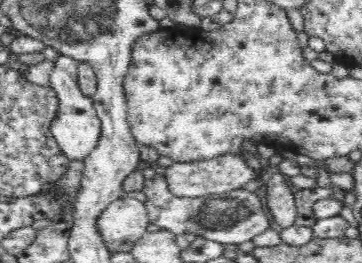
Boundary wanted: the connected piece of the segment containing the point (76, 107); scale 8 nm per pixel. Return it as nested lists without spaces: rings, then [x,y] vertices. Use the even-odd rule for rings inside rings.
[[[60,55],[54,61],[50,75],[50,86],[59,100],[57,115],[53,118],[50,130],[59,145],[62,154],[70,161],[85,161],[91,151],[97,147],[102,134],[102,123],[94,108],[92,96],[85,96],[77,80],[79,61],[72,57]]]

